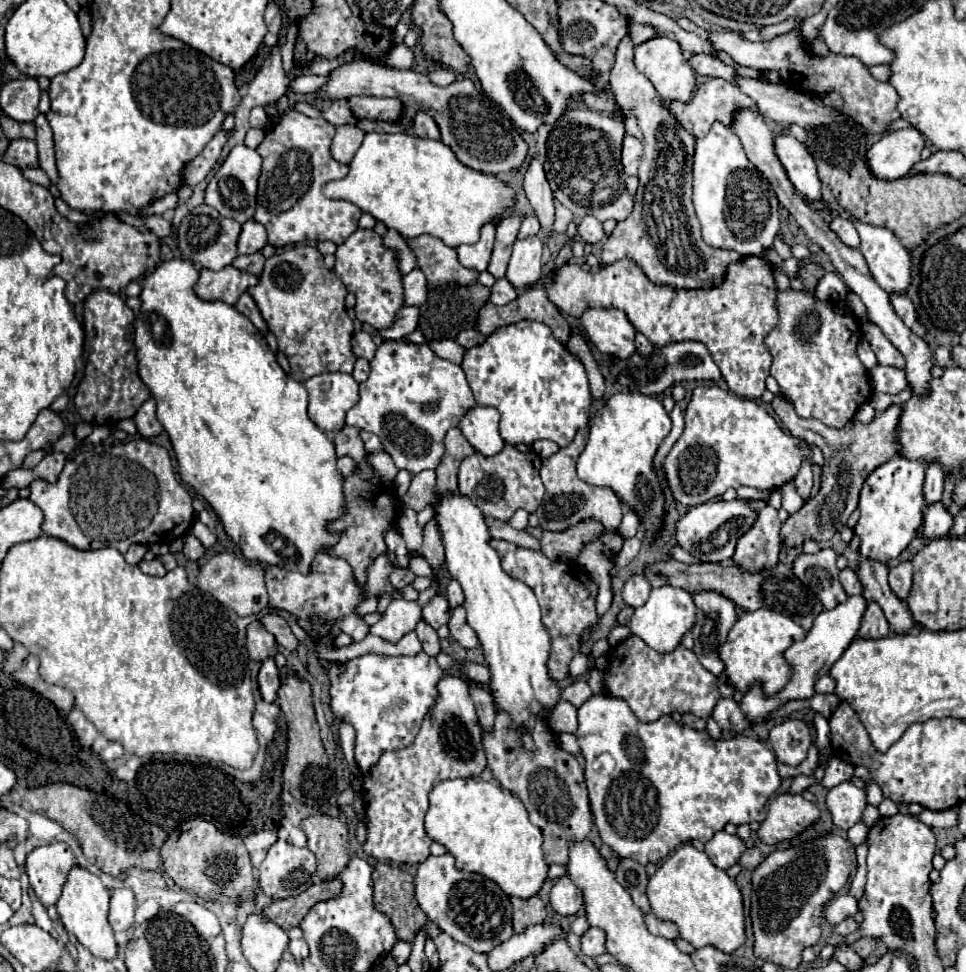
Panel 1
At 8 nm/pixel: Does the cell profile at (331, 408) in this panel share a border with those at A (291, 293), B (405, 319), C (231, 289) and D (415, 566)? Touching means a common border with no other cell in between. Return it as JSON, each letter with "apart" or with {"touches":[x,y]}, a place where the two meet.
{"A":{"touches":[327,372]},"B":"apart","C":"apart","D":"apart"}

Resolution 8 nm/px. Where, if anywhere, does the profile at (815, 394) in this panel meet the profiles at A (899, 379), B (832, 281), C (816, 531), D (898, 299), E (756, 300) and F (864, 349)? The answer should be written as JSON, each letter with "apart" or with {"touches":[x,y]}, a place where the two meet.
{"A":{"touches":[870,381]},"B":{"touches":[819,296]},"C":{"touches":[812,418]},"D":"apart","E":{"touches":[769,332]},"F":{"touches":[859,357]}}

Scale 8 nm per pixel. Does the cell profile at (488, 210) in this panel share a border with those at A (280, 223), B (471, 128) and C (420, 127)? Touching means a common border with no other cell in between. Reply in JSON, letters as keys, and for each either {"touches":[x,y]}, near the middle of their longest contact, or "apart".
{"A":{"touches":[341,199]},"B":{"touches":[464,164]},"C":{"touches":[423,137]}}

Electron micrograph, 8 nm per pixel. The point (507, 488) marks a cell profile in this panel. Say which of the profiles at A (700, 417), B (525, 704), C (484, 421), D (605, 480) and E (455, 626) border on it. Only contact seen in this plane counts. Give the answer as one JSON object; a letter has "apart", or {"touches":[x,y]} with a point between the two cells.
{"A":"apart","B":{"touches":[472,502]},"C":{"touches":[492,454]},"D":"apart","E":"apart"}

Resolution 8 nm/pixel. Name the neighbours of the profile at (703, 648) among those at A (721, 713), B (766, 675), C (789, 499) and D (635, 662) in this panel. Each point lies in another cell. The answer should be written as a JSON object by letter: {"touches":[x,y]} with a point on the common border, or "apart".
{"A":"apart","B":{"touches":[723,644]},"C":"apart","D":{"touches":[703,665]}}

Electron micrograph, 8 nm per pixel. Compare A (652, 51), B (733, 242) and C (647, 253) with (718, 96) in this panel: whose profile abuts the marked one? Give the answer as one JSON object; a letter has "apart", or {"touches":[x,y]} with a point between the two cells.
{"A":{"touches":[684,101]},"B":{"touches":[711,125]},"C":{"touches":[679,121]}}

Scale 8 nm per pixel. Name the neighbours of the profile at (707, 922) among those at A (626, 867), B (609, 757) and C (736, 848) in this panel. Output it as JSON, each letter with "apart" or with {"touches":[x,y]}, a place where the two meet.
{"A":{"touches":[646,894]},"B":{"touches":[676,848]},"C":{"touches":[712,862]}}

